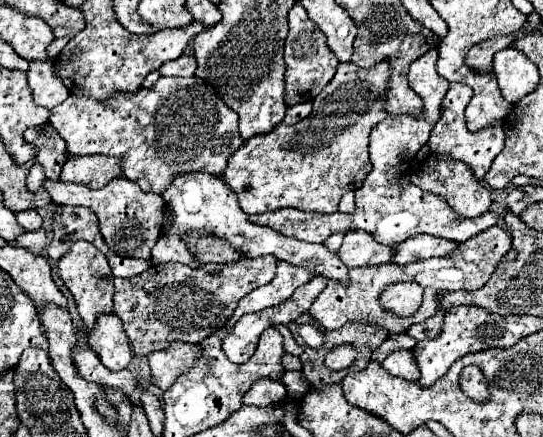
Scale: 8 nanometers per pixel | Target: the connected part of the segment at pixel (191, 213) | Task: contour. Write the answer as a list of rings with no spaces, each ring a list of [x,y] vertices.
[[[191,171],[187,175],[177,175],[175,181],[171,183],[171,187],[163,193],[163,199],[171,207],[171,211],[175,215],[175,223],[173,223],[171,231],[167,235],[161,235],[161,239],[153,247],[151,261],[155,265],[179,261],[179,263],[185,263],[191,267],[199,267],[201,263],[197,263],[193,259],[185,241],[181,239],[181,233],[189,231],[189,229],[197,229],[197,231],[207,231],[217,237],[223,237],[233,249],[239,249],[249,259],[273,255],[277,259],[285,259],[291,265],[311,271],[311,275],[323,275],[323,277],[335,279],[339,283],[349,283],[347,265],[343,265],[343,261],[339,261],[339,255],[329,251],[325,245],[313,245],[313,243],[305,243],[305,241],[299,241],[293,237],[283,237],[283,235],[271,231],[269,227],[251,223],[247,219],[247,215],[241,211],[237,195],[231,189],[227,189],[227,185],[223,183],[221,177],[207,175],[205,171]]]

